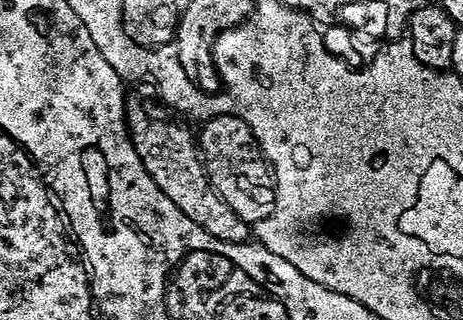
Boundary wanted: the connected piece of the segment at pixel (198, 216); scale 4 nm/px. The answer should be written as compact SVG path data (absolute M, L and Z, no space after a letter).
M134 102L126 105L126 128L144 170L152 174L152 182L156 182L156 186L160 186L160 190L164 190L164 194L168 194L168 198L172 198L172 202L176 202L176 206L180 206L180 210L184 210L184 214L196 222L196 226L208 230L212 238L220 238L224 242L244 244L251 239L251 225L240 218L211 188L193 131L190 133L182 124L165 124L162 120L153 120Z

